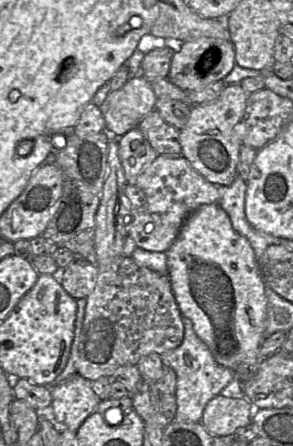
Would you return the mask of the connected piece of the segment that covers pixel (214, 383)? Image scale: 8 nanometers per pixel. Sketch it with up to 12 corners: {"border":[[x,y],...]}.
{"border":[[183,318],[184,338],[161,354],[177,376],[175,421],[201,423],[235,379]]}

